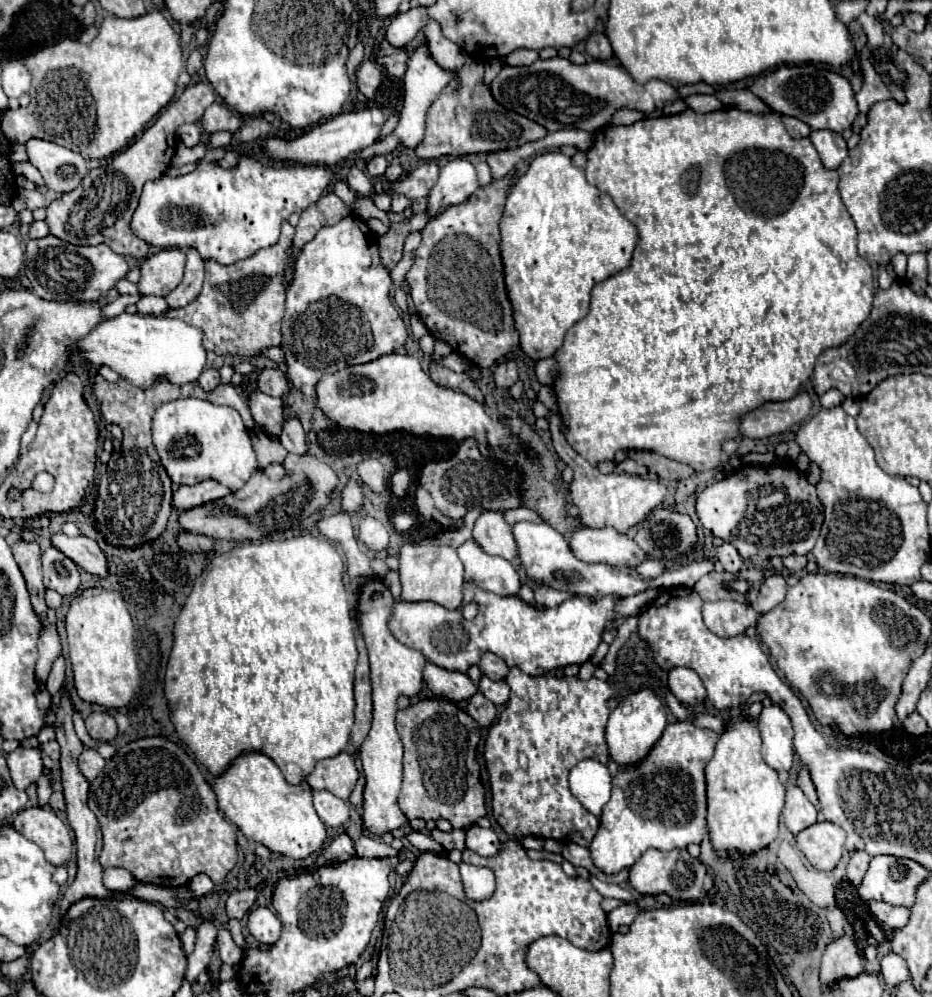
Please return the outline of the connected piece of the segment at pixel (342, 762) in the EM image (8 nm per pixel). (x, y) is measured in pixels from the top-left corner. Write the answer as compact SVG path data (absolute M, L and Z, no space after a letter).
M341 752L333 758L325 758L317 762L313 774L307 776L307 784L313 790L329 790L341 800L347 800L351 790L355 788L359 772L355 768L355 760L351 754Z

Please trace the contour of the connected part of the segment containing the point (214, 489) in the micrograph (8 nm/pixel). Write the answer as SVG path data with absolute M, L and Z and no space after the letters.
M205 480L205 482L197 482L193 486L179 486L177 492L173 492L173 506L177 508L177 512L201 506L205 502L217 500L227 496L231 490L227 486L221 486L219 482L213 480Z

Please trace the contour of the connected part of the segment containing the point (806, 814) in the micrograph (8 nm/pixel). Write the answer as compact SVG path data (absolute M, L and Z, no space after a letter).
M797 786L787 790L783 822L791 834L799 834L803 828L817 822L817 808L807 800L807 796Z

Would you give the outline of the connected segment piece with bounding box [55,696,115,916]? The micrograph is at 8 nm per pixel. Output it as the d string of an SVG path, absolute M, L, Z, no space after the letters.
M67 696L61 698L59 710L57 710L57 720L55 720L55 732L57 732L57 742L61 744L61 782L63 782L63 794L65 794L65 802L67 802L67 820L69 826L75 832L75 848L77 848L77 876L75 880L69 884L67 892L61 898L61 916L65 916L65 912L69 910L69 906L73 906L75 902L79 902L81 898L107 898L113 896L115 892L105 888L101 876L103 876L103 866L99 864L99 854L101 854L101 828L99 822L95 818L95 814L89 810L87 806L87 798L89 798L89 784L85 780L85 776L79 772L77 768L77 758L83 750L81 740L75 734L73 728L73 704Z

